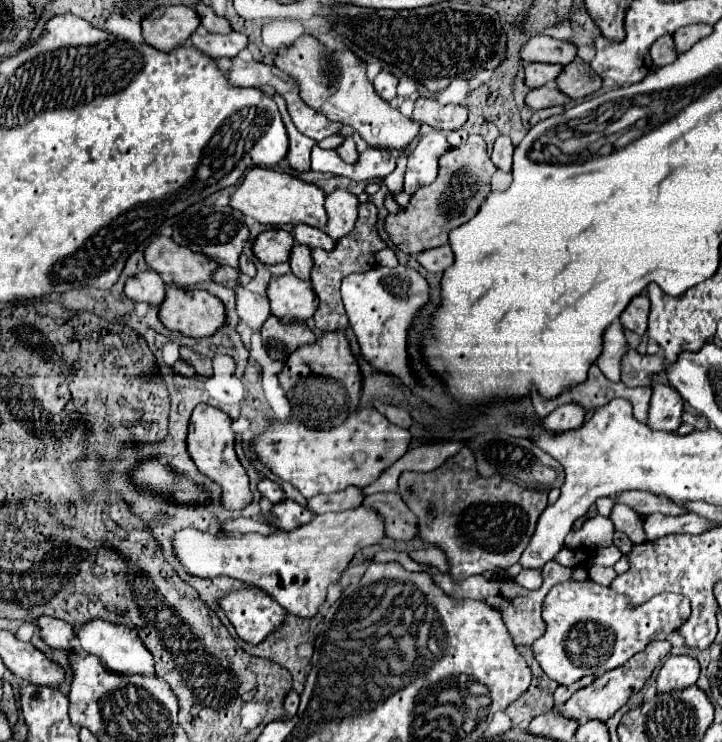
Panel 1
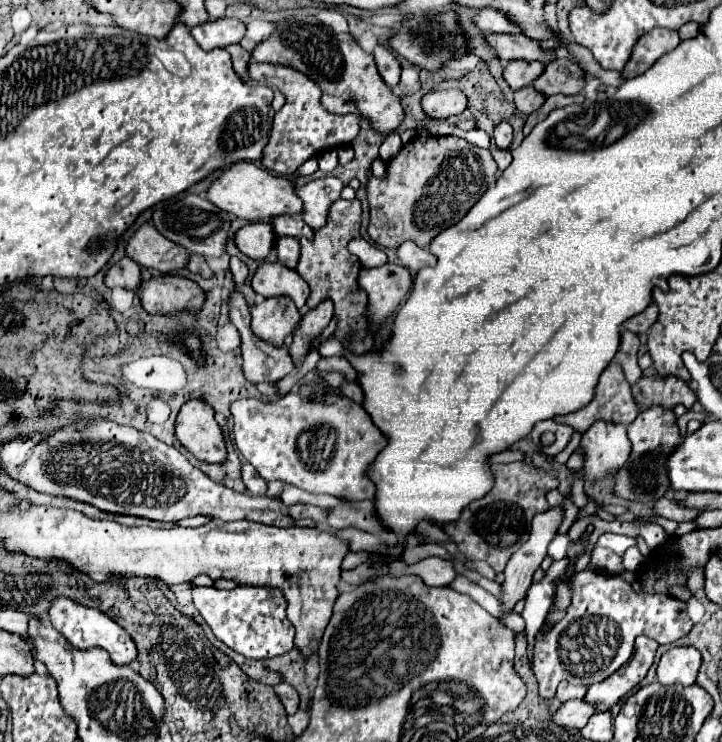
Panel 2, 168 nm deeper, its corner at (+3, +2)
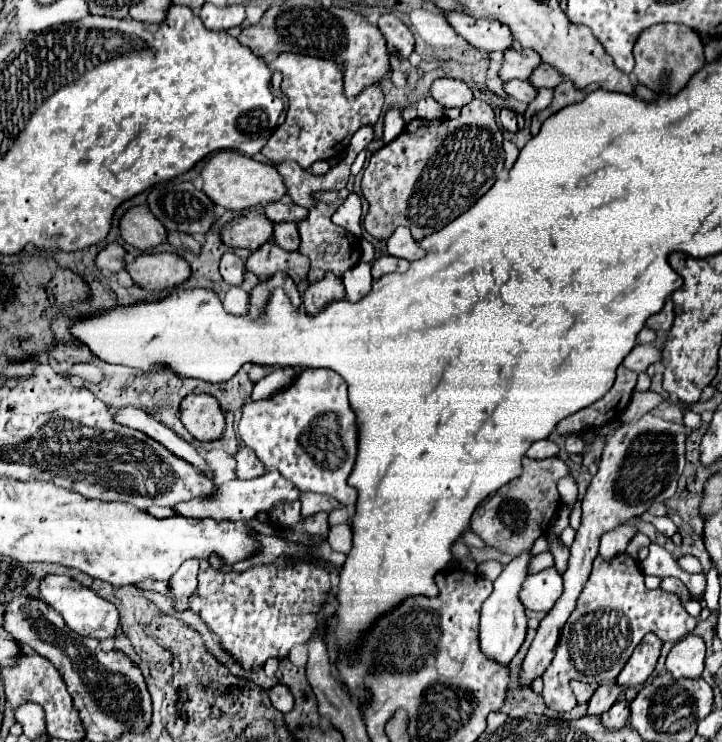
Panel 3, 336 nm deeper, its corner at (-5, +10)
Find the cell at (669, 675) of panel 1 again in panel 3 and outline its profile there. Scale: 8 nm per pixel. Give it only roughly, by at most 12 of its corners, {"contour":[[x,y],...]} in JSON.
{"contour":[[690,634],[666,658],[674,678],[698,678],[706,644]]}

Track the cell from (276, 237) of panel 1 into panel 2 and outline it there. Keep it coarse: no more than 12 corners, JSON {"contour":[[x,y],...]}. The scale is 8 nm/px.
{"contour":[[270,222],[246,224],[234,236],[242,254],[266,260],[276,234]]}

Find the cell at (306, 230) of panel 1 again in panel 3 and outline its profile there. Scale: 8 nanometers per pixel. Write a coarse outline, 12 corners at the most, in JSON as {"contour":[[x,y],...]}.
{"contour":[[280,200],[262,208],[272,222],[298,222],[308,210]]}

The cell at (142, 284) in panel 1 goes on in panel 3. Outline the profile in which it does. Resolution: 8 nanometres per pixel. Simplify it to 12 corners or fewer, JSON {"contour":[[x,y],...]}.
{"contour":[[112,242],[96,254],[96,266],[124,270],[126,250]]}

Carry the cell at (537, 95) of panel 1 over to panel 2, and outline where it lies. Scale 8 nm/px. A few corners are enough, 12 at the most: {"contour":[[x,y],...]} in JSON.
{"contour":[[532,86],[514,92],[514,104],[524,114],[536,112],[546,96]]}

